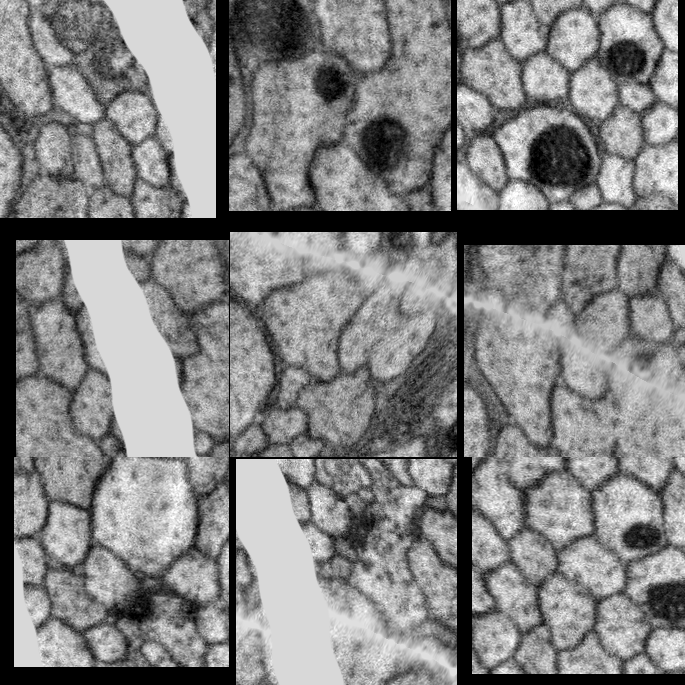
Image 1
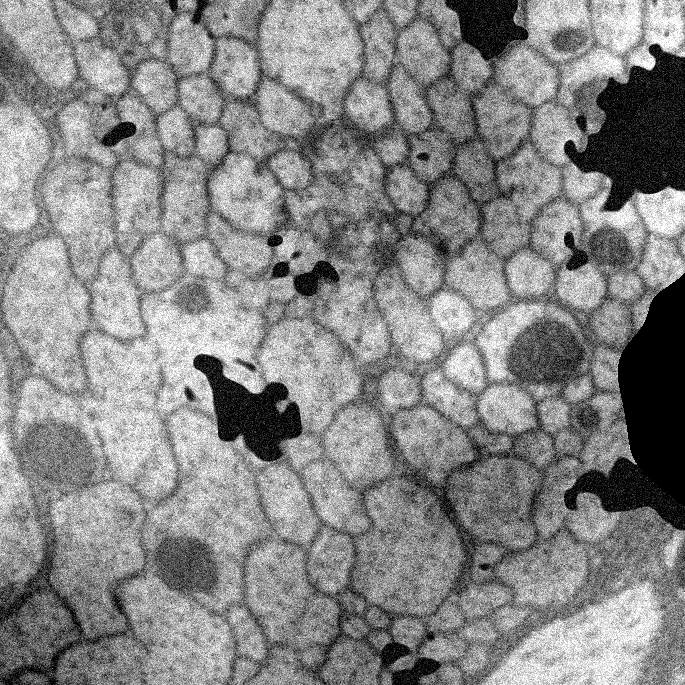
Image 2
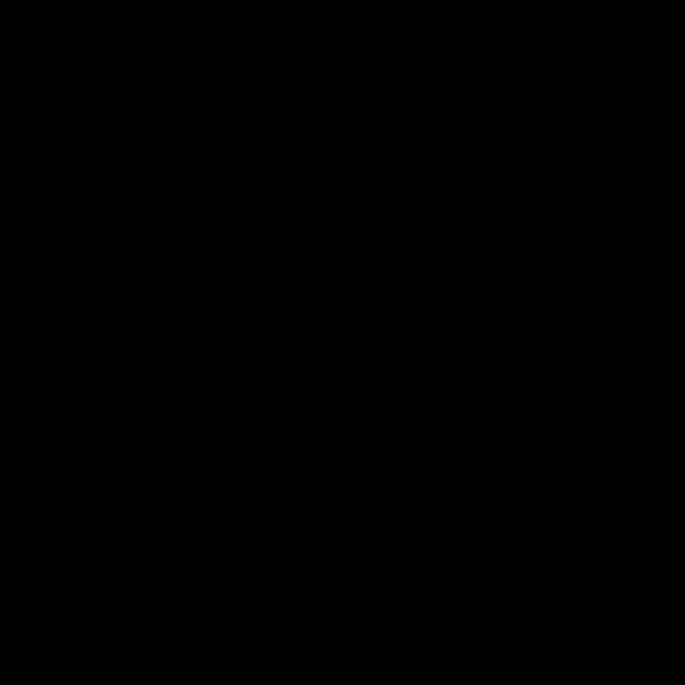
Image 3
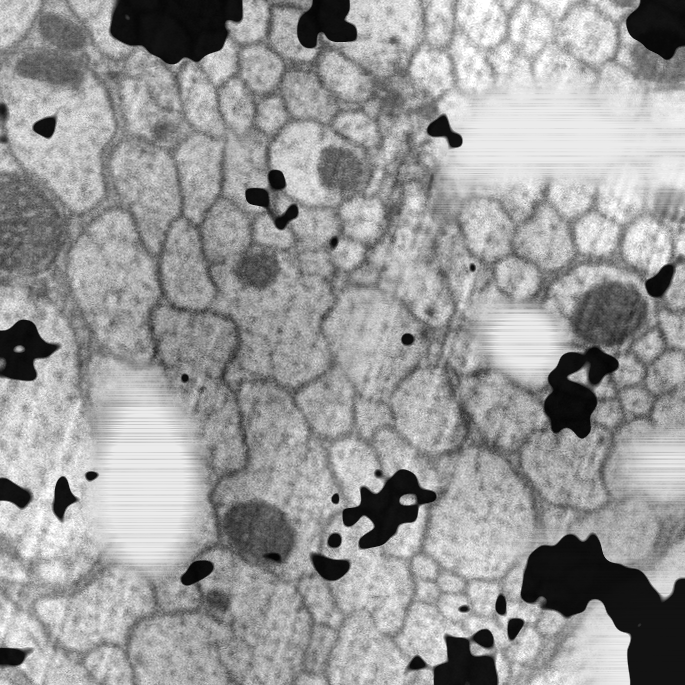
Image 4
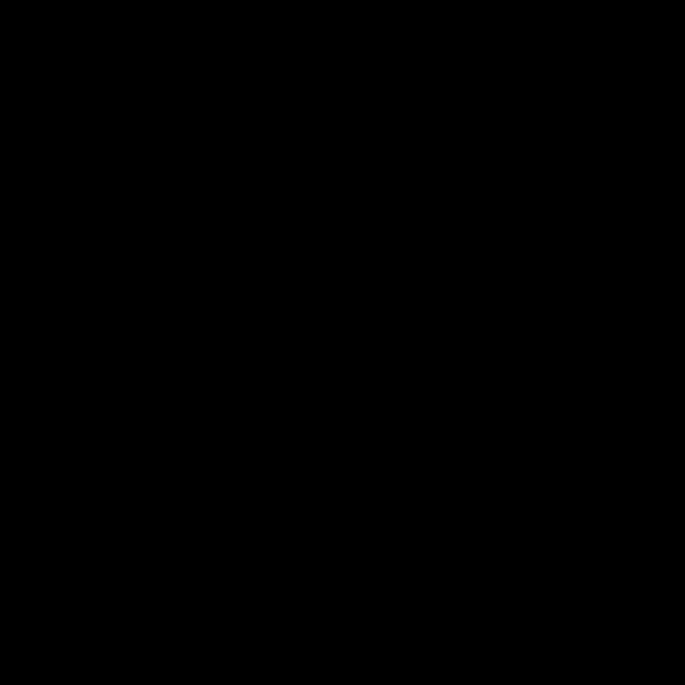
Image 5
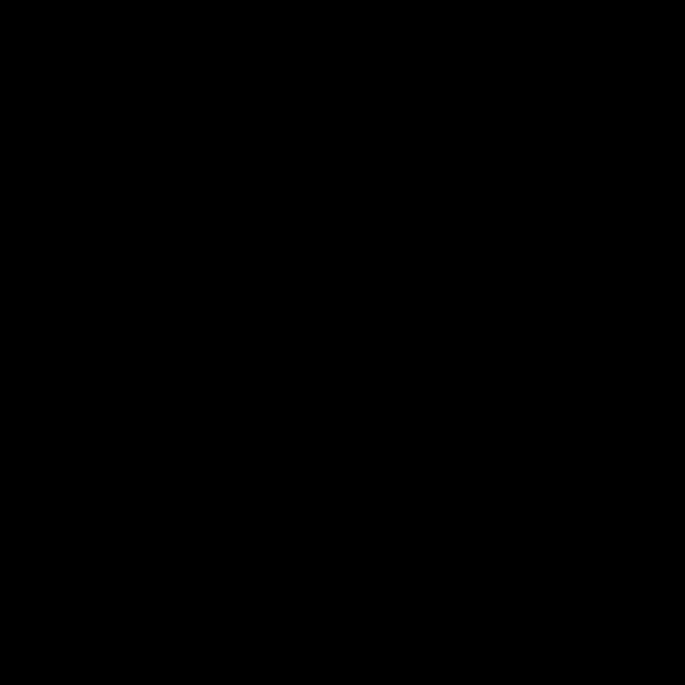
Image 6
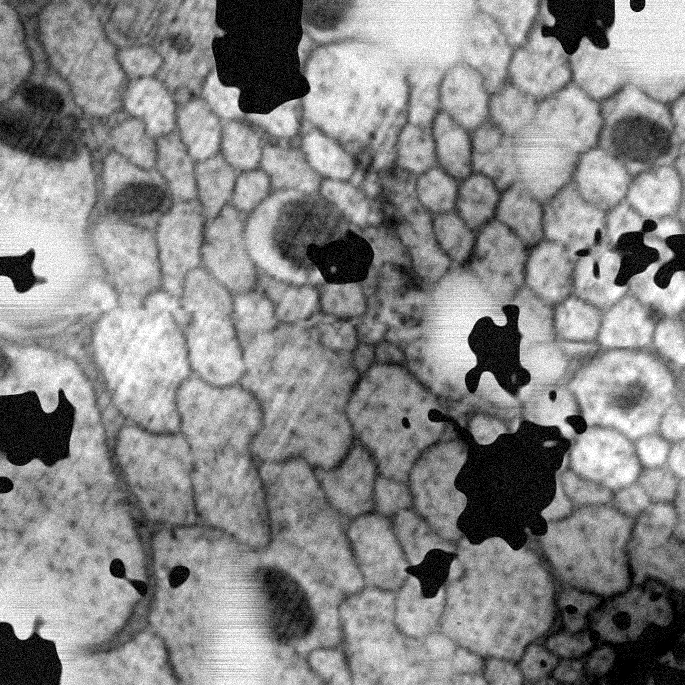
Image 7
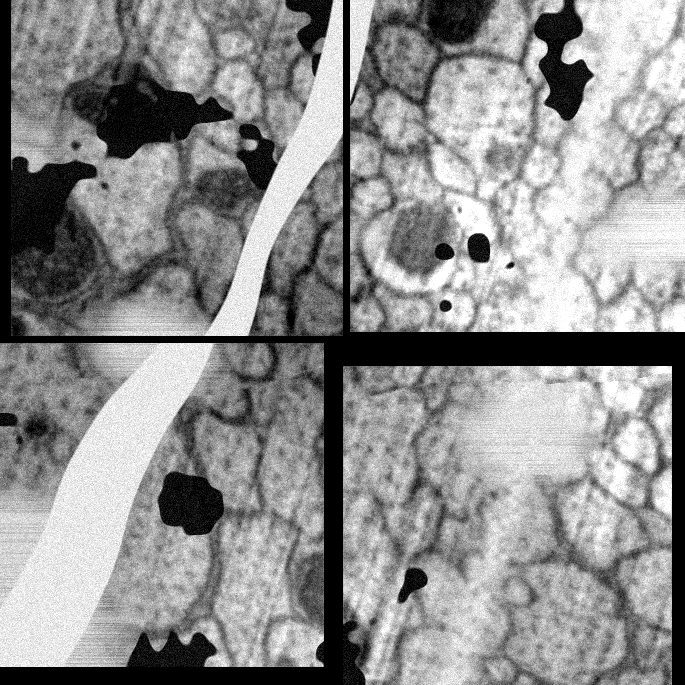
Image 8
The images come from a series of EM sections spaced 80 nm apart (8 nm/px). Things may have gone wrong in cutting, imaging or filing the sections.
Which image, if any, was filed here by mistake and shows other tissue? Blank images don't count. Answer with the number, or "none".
none

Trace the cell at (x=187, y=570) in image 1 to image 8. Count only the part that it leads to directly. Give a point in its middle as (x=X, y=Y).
(x=540, y=165)

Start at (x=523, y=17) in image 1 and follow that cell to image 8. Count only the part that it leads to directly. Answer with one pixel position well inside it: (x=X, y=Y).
(x=655, y=273)

